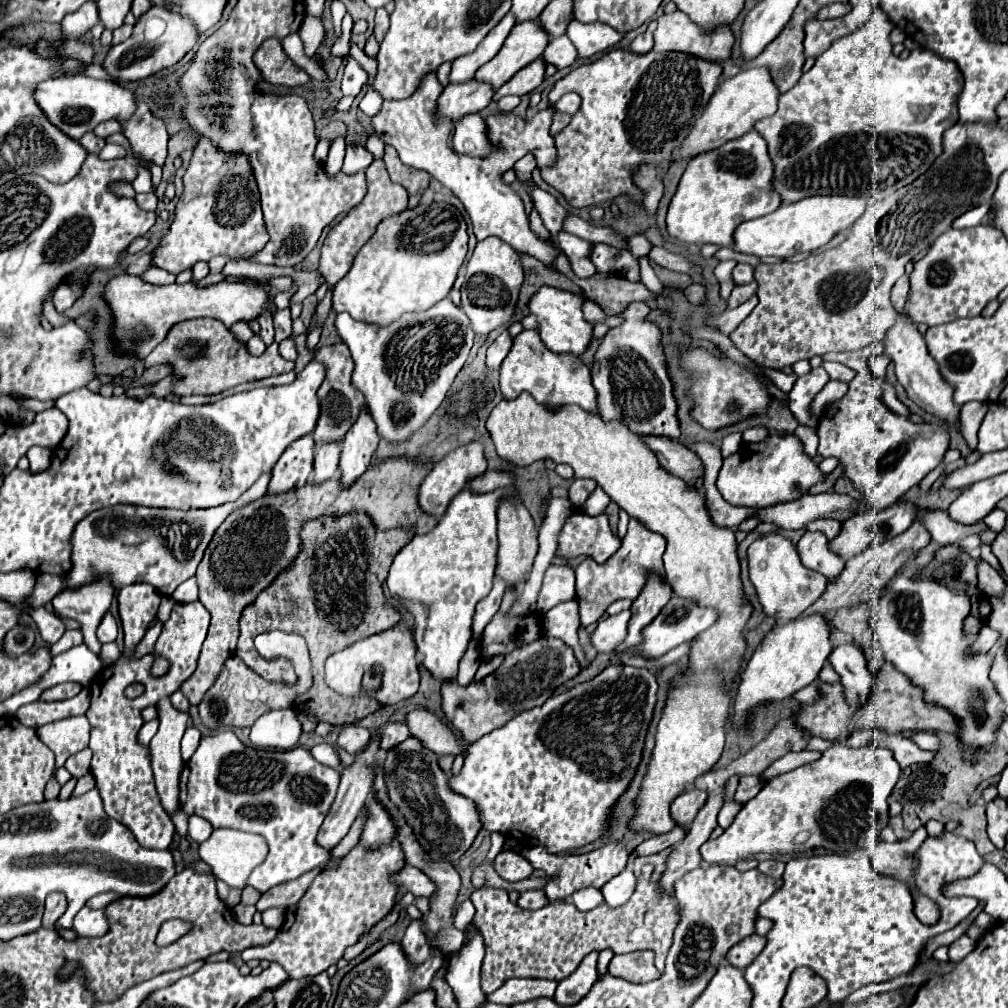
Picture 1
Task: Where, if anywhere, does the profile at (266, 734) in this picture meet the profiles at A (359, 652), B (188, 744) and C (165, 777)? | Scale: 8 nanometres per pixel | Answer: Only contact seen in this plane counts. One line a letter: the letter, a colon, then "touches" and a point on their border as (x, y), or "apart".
A: apart
B: apart
C: apart

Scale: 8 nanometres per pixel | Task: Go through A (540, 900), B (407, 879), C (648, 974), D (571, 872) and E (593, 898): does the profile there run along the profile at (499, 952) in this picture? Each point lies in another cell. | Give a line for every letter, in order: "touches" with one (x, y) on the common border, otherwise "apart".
A: touches (531, 910)
B: apart
C: touches (643, 950)
D: touches (559, 900)
E: touches (584, 910)

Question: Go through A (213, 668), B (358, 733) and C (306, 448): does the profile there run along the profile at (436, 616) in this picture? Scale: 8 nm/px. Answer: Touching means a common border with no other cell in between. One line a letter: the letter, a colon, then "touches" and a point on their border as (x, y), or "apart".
A: touches (429, 531)
B: apart
C: apart

